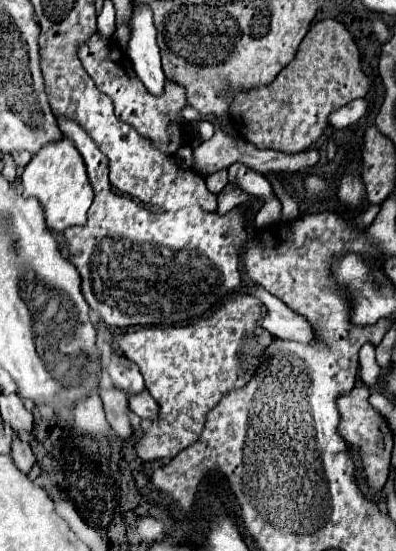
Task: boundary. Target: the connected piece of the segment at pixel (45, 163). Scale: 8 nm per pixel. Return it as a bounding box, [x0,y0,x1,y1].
[21,136,93,232]

